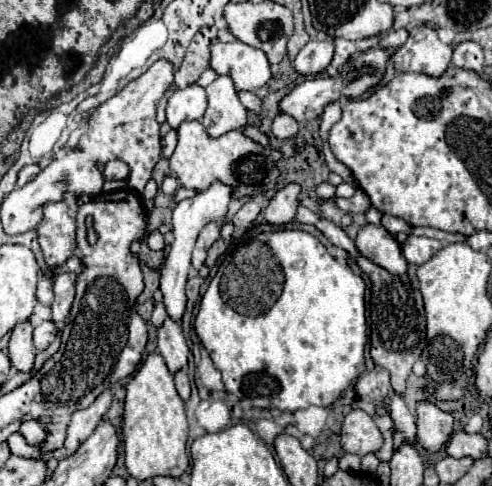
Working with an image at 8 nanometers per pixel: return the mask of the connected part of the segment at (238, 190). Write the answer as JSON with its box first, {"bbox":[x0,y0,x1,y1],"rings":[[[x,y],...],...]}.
{"bbox":[169,120,283,200],"rings":[[[193,120],[193,122],[183,122],[177,128],[177,134],[179,134],[179,142],[169,162],[181,186],[201,192],[219,180],[225,182],[225,186],[233,186],[235,200],[243,196],[255,198],[259,194],[277,188],[277,176],[281,176],[277,164],[283,160],[283,154],[279,150],[253,142],[243,134],[243,130],[231,130],[219,138],[209,138],[205,128]]]}

